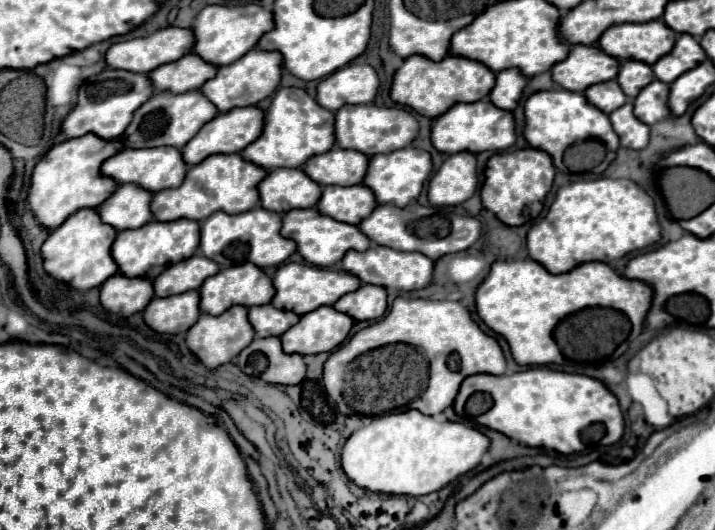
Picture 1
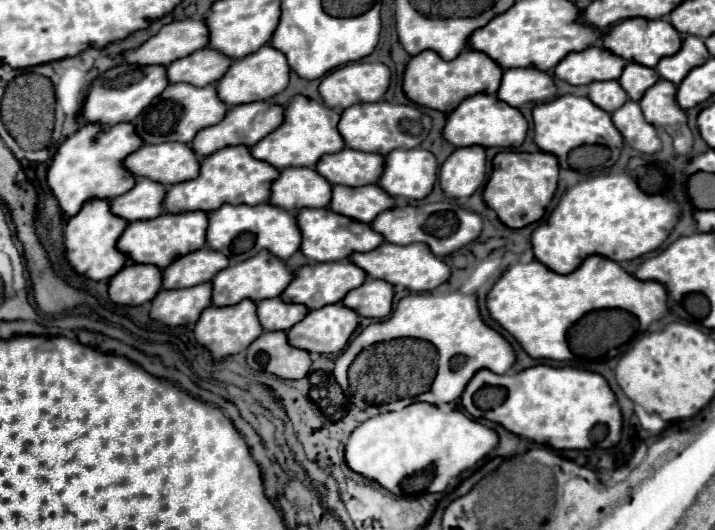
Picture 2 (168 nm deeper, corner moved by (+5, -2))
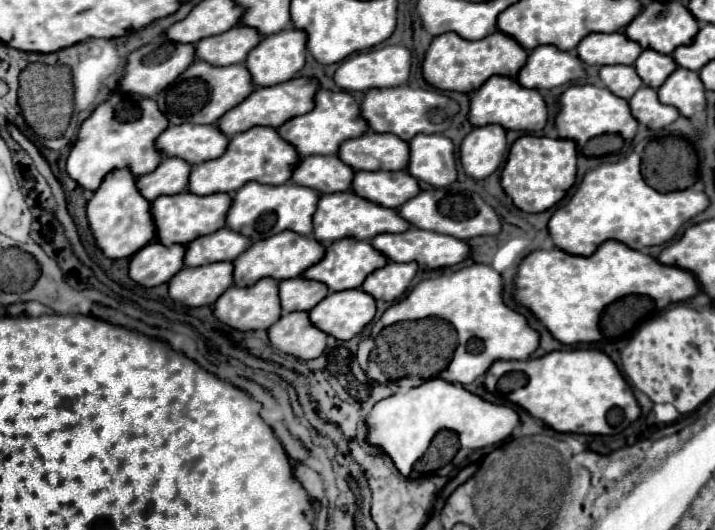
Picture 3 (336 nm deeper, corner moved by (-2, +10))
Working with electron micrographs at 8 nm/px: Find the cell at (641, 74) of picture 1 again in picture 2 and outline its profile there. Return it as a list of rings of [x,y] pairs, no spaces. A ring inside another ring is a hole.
[[[627,62],[627,66],[623,68],[623,74],[619,76],[619,84],[623,86],[623,90],[627,92],[627,96],[631,100],[641,100],[641,96],[645,94],[645,90],[649,86],[653,86],[659,80],[657,72],[649,66],[641,66],[637,62]]]

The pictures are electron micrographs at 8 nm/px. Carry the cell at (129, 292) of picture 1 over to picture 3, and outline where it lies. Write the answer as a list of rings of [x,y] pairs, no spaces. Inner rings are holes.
[[[154,240],[130,258],[130,278],[148,288],[164,284],[184,268],[184,252],[184,244],[164,246]]]

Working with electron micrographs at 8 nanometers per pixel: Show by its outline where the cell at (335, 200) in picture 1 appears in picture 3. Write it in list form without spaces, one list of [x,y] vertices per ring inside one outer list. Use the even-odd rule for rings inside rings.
[[[356,172],[352,190],[380,206],[400,208],[420,192],[420,186],[408,172]]]

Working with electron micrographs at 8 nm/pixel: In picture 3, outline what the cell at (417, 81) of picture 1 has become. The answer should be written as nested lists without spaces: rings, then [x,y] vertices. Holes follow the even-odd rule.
[[[456,32],[440,34],[434,38],[430,44],[426,58],[424,58],[424,78],[432,86],[440,90],[456,90],[456,92],[474,92],[478,90],[490,76],[500,74],[500,76],[518,76],[520,68],[528,60],[528,50],[522,48],[512,36],[504,32],[494,32],[482,40],[464,40],[456,36]],[[456,48],[456,52],[452,50]],[[454,54],[456,54],[456,66],[454,66]]]

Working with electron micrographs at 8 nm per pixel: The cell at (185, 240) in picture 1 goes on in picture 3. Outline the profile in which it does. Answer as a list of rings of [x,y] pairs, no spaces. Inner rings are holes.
[[[180,192],[172,196],[158,196],[152,202],[152,216],[156,224],[156,236],[162,244],[190,244],[192,240],[212,234],[224,228],[224,212],[228,212],[230,196],[216,192],[216,196],[192,196],[192,192]]]

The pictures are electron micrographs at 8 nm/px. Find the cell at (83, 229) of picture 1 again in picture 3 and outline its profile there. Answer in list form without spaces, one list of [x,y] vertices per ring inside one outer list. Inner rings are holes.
[[[128,168],[112,170],[104,178],[100,188],[90,198],[86,212],[96,244],[108,258],[130,258],[148,242],[152,242],[152,238],[156,236],[156,228],[152,224],[150,206],[152,204],[144,200],[144,196],[140,196],[136,188],[136,176],[132,176]]]

